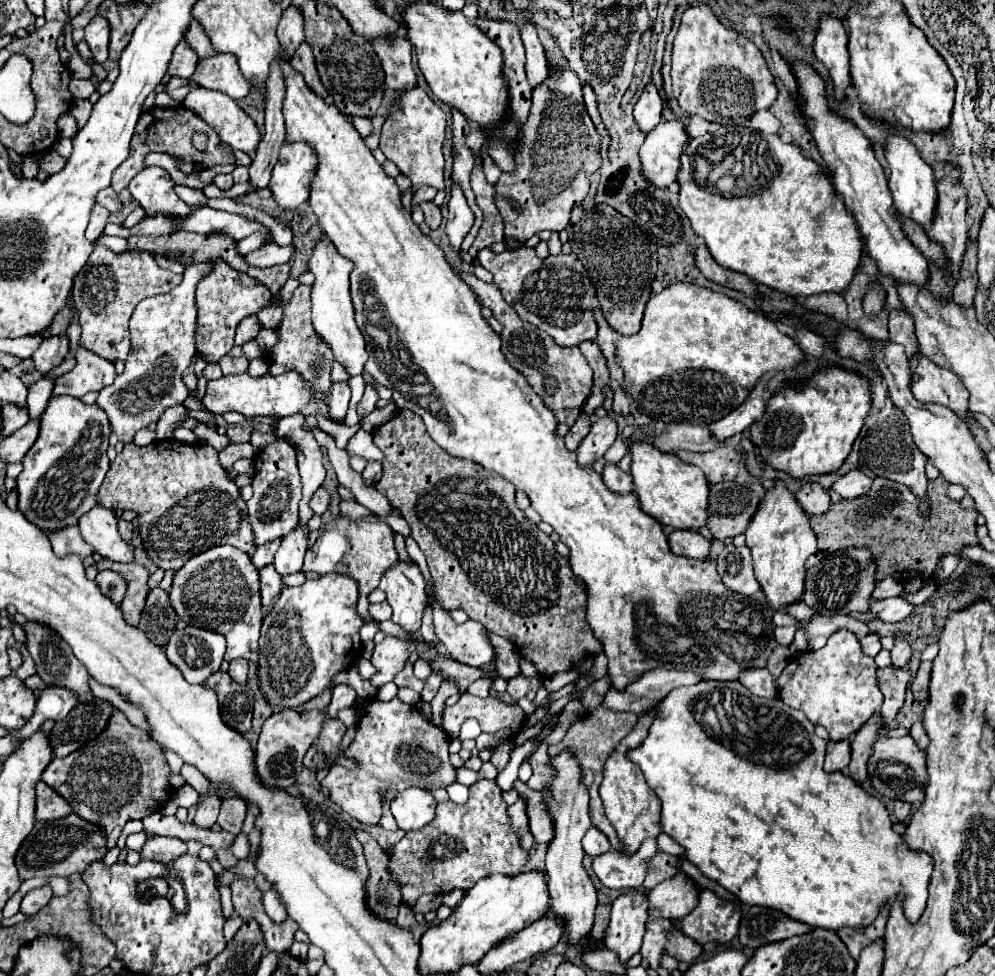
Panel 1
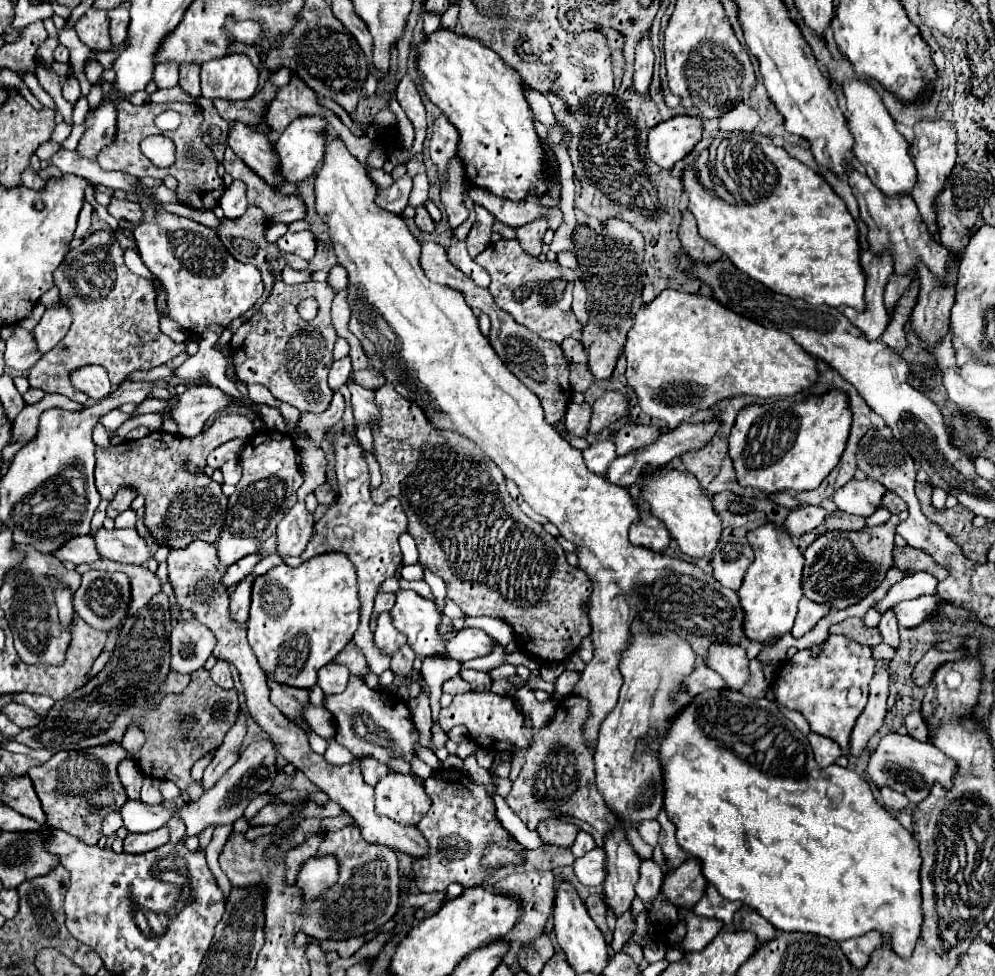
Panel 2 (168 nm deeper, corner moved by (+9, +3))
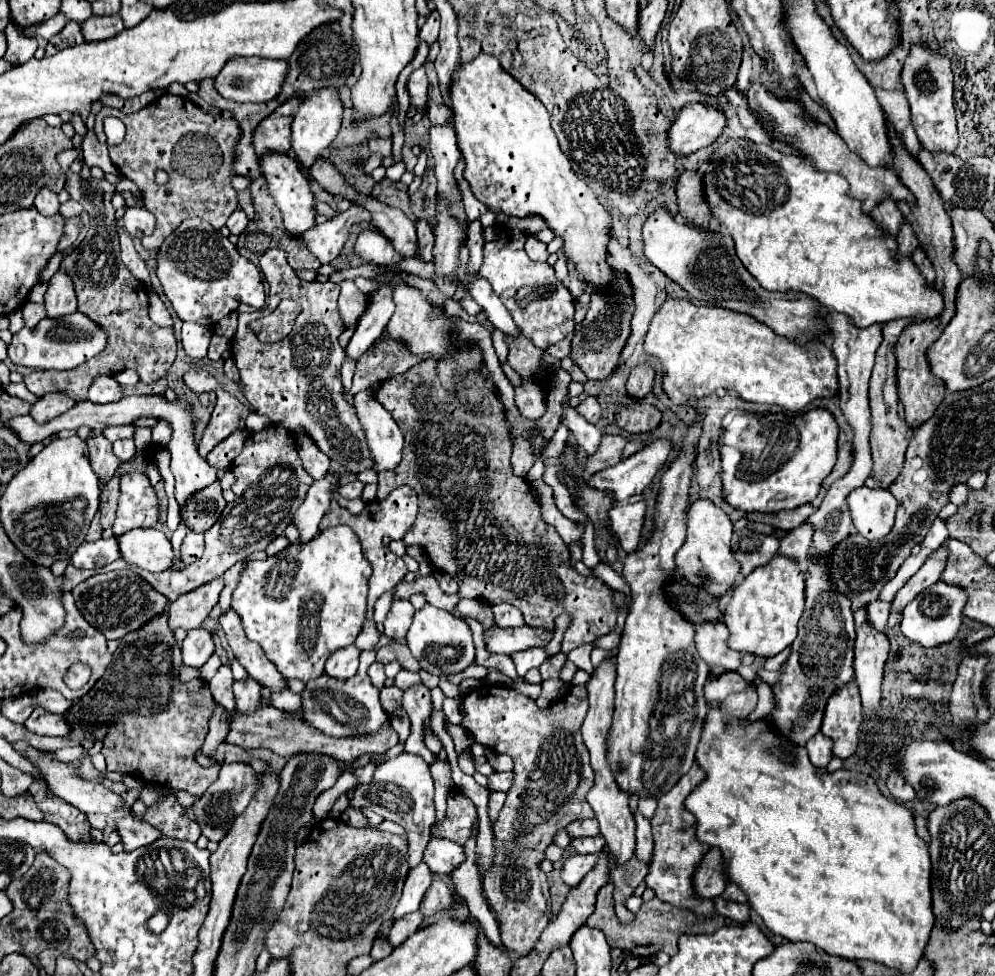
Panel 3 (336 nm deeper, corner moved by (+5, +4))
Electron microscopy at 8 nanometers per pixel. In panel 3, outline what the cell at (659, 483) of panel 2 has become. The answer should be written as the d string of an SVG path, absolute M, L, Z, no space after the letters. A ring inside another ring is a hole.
M704 497L696 499L688 511L686 541L676 553L676 567L680 575L684 575L690 583L696 583L696 587L714 591L714 595L720 597L736 581L740 569L740 565L732 555L730 539L732 539L732 521L728 519L728 515L720 507L716 507L710 499Z

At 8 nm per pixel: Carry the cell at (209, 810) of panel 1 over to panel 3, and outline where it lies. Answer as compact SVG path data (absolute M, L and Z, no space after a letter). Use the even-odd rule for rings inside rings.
M254 679L234 683L234 695L236 695L236 709L244 715L252 715L254 711L262 707L260 705L260 683L256 683Z

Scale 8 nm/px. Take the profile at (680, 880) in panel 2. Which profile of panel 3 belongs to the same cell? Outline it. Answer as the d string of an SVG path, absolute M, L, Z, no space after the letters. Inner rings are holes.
M712 847L696 867L696 873L692 879L694 891L704 899L714 899L724 891L726 883L728 881L724 879L724 875L720 875L720 851Z

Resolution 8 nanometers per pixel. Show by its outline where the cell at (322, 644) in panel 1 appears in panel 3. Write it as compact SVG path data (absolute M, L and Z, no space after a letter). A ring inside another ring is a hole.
M346 525L330 527L304 547L292 543L288 549L274 557L268 557L266 561L250 561L248 567L242 571L240 585L232 595L232 609L240 615L248 639L256 639L260 643L266 657L274 661L276 667L280 667L282 675L286 675L288 679L302 679L304 683L308 683L324 673L324 663L334 651L352 645L356 635L360 633L366 621L366 595L370 573L372 567L362 555L356 533ZM288 551L294 561L292 565L296 565L290 589L288 589Z

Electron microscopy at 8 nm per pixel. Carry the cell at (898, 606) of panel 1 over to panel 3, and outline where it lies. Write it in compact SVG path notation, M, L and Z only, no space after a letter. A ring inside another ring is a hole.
M938 581L926 591L922 591L908 607L902 611L902 633L924 647L938 647L954 639L960 623L962 623L962 607L964 607L964 591L956 591L956 587L948 587Z

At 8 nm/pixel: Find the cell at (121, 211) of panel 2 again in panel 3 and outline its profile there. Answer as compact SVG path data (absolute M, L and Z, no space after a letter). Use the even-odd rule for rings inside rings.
M128 207L124 213L124 229L132 237L146 237L152 235L156 219L146 207Z

